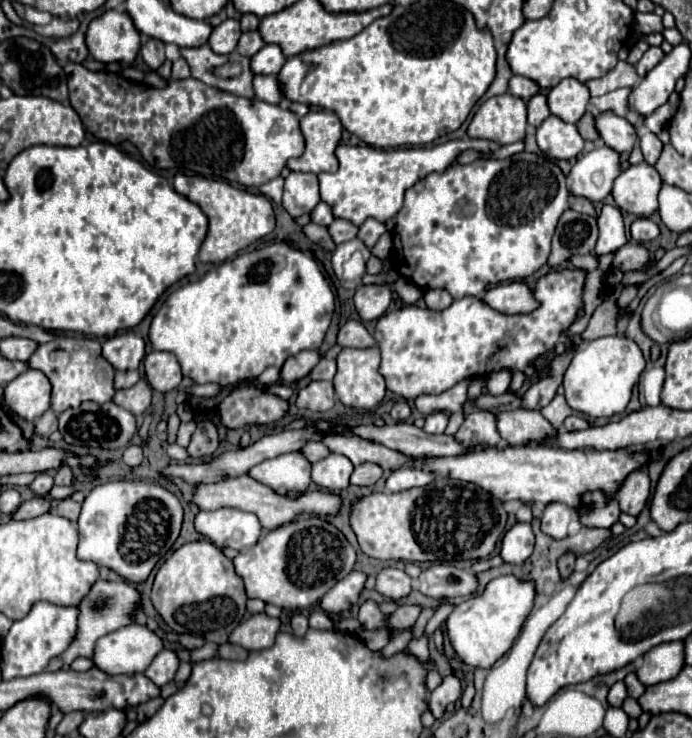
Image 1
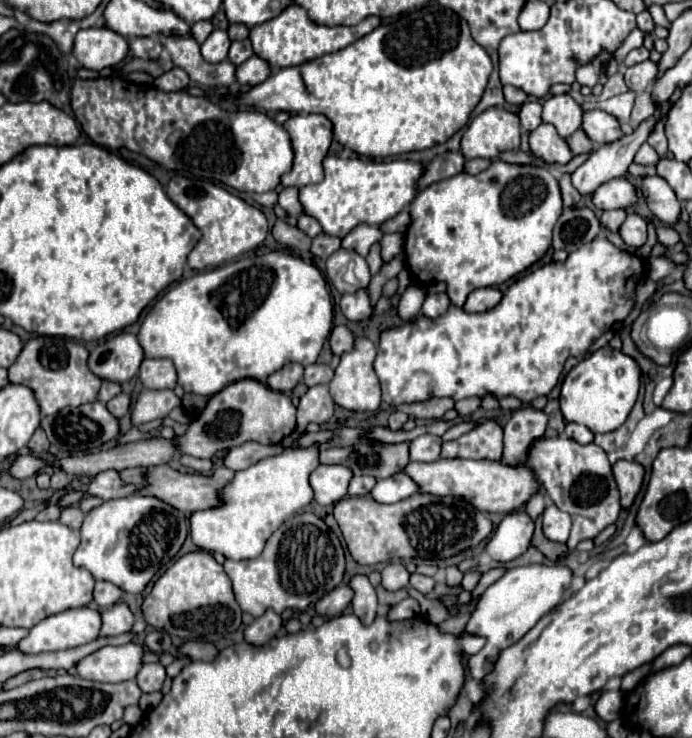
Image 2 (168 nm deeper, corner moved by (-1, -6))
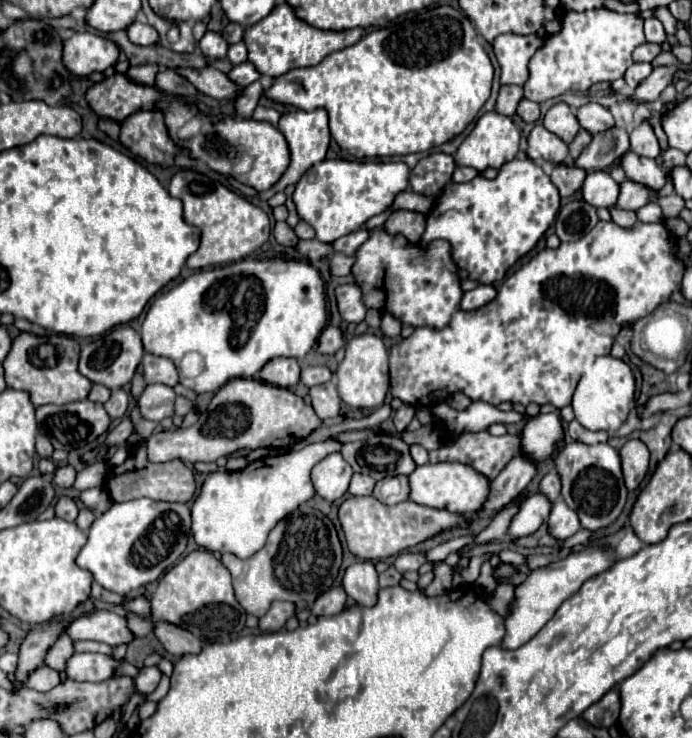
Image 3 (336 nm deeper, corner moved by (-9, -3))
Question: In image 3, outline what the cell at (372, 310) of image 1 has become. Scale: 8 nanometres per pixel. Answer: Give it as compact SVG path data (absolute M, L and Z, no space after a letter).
M344 283L334 289L338 313L348 323L360 323L366 315L366 307L362 305L362 293L354 283Z

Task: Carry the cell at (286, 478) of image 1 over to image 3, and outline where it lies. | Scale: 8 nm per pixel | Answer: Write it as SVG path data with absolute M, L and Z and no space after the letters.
M330 437L298 451L256 459L240 471L210 473L192 505L194 541L212 553L234 553L240 559L252 557L262 549L270 529L286 517L286 513L292 513L300 503L314 497L310 469L334 451L340 451L340 443Z

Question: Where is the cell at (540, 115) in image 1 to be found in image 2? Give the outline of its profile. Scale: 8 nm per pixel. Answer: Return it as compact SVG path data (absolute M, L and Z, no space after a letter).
M526 102L526 104L522 104L518 116L520 116L520 126L524 130L534 130L542 124L542 104L540 102Z

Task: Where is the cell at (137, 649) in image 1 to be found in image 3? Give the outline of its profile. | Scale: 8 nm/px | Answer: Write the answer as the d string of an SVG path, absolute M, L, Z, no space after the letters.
M74 653L66 661L66 677L72 681L106 681L114 675L114 667L118 661L114 661L110 655L100 653Z

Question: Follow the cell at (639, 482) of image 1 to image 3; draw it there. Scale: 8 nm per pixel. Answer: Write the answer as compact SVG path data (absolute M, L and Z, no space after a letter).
M630 439L626 445L620 449L620 459L622 459L622 473L626 487L634 491L646 477L648 473L648 449L640 439Z

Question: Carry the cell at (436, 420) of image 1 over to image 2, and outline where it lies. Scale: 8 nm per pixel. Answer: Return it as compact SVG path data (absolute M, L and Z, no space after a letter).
M422 434L410 444L410 460L434 462L440 458L440 450L442 450L442 438L432 434Z

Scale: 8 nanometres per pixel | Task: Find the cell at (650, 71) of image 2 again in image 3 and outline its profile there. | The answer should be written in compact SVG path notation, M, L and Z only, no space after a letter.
M632 63L632 65L626 69L626 73L624 73L626 85L628 85L630 89L636 89L638 83L652 73L652 69L654 69L654 67L652 67L650 63Z

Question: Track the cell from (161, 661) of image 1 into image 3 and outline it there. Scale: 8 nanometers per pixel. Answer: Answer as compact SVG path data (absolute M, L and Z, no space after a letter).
M144 667L140 669L134 685L136 685L136 693L142 693L142 695L148 695L156 689L158 681L160 681L162 673L158 671L158 667Z

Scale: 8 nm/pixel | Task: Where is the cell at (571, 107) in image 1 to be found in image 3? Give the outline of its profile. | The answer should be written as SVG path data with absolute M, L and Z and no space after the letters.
M556 103L554 107L548 109L542 123L548 131L558 135L564 143L570 143L576 137L578 129L580 129L578 119L574 117L574 113L576 113L574 107L566 105L566 103Z

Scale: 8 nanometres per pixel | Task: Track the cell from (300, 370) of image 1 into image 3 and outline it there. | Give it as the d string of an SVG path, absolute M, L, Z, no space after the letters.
M276 357L270 359L258 373L260 381L266 381L268 385L278 385L278 387L294 387L300 381L300 363L298 359L288 359L288 357Z

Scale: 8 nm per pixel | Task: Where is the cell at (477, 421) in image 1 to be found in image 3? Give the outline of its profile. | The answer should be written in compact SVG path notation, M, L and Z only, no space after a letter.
M488 431L466 433L452 445L442 445L430 451L430 463L456 461L470 465L474 471L482 473L488 481L494 481L498 473L518 455L520 439L516 435L494 437Z

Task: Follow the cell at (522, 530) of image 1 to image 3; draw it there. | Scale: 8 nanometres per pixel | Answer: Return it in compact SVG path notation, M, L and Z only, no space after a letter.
M544 493L530 495L522 503L520 511L514 515L510 529L508 529L508 535L512 539L532 535L544 523L544 519L550 515L550 507L552 507L552 503L548 501L548 497Z

